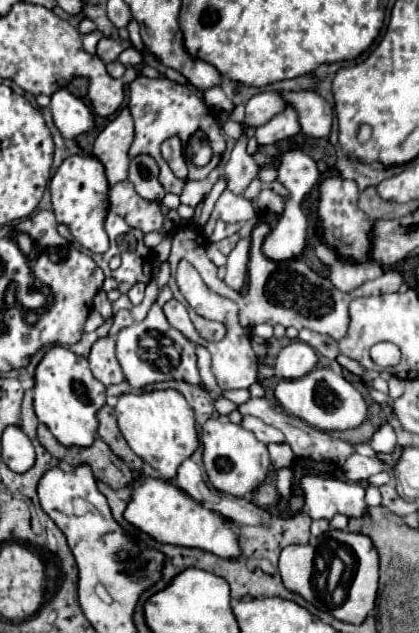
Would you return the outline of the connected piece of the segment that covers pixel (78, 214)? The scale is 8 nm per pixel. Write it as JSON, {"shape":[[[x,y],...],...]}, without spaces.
{"shape":[[[72,155],[68,157],[58,171],[54,173],[52,181],[52,209],[62,223],[70,227],[70,233],[80,241],[82,247],[90,249],[92,253],[104,253],[108,249],[108,235],[104,231],[104,219],[108,215],[108,181],[104,175],[104,167],[96,157],[88,155]]]}

